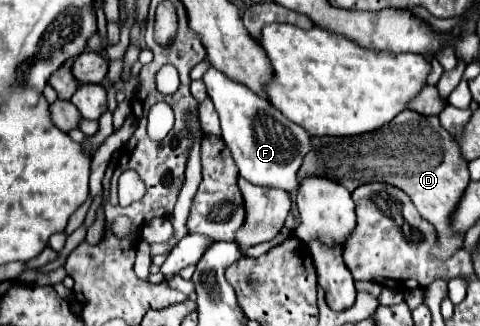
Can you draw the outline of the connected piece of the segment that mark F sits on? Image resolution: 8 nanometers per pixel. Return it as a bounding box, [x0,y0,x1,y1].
[203,66,311,194]

